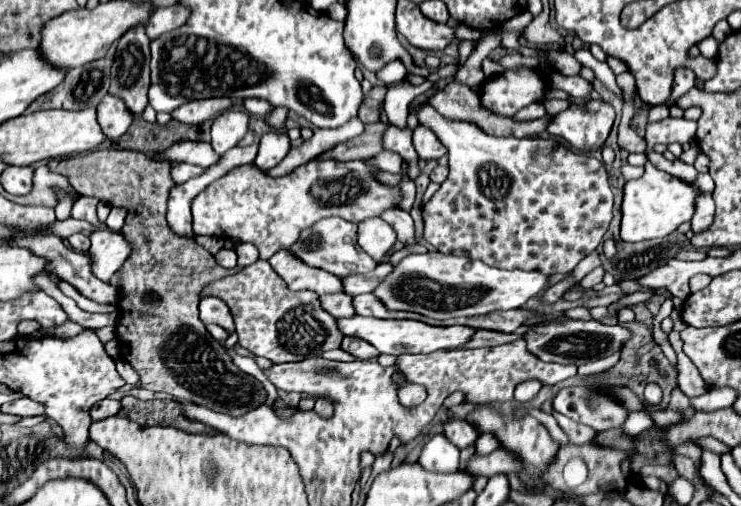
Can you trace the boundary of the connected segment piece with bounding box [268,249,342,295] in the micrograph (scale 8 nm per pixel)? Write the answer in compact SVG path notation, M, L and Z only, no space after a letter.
M282 249L280 253L274 253L270 259L272 269L284 277L284 281L288 283L288 287L292 291L300 291L300 289L312 289L318 295L326 295L326 293L342 293L340 289L340 279L332 273L324 273L322 269L304 265L304 261L298 261L298 257L292 257L292 253L288 253L286 249Z

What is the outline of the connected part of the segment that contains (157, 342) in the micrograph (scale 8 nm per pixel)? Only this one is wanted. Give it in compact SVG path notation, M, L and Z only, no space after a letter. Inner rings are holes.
M100 149L92 153L80 153L64 159L50 159L48 169L54 173L60 173L68 177L68 183L76 189L76 193L86 195L86 197L96 197L98 201L104 201L114 207L126 207L128 217L124 223L124 233L128 241L132 241L134 251L126 259L124 267L120 269L120 319L116 323L116 337L120 339L120 353L122 359L128 361L136 373L140 375L140 385L124 385L112 398L120 399L128 391L136 389L152 389L160 393L168 393L176 397L178 401L194 401L198 405L204 405L208 409L228 413L228 415L244 415L246 411L262 405L266 401L266 391L260 381L256 381L252 375L242 373L224 347L206 331L204 323L198 317L198 303L200 303L200 293L204 291L206 285L212 281L232 273L220 265L216 265L214 257L200 247L194 239L184 239L176 233L170 231L166 223L166 199L168 191L174 187L170 169L170 161L154 161L148 155L140 151L130 151L130 149ZM154 291L160 295L160 303L148 305L144 303L144 293Z

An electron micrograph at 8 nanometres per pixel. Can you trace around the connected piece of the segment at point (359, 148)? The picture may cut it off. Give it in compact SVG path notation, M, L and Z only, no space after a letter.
M368 123L366 131L346 143L336 145L336 149L320 155L322 159L338 159L338 161L352 161L352 159L370 159L376 157L380 151L384 151L384 141L382 135L386 133L386 129L390 127L390 123Z

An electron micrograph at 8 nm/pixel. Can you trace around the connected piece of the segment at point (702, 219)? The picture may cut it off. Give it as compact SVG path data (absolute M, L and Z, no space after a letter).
M702 195L698 201L698 207L696 207L696 213L692 217L692 231L700 233L700 231L708 229L708 225L712 225L712 221L714 221L714 215L716 215L716 209L714 209L712 195Z

